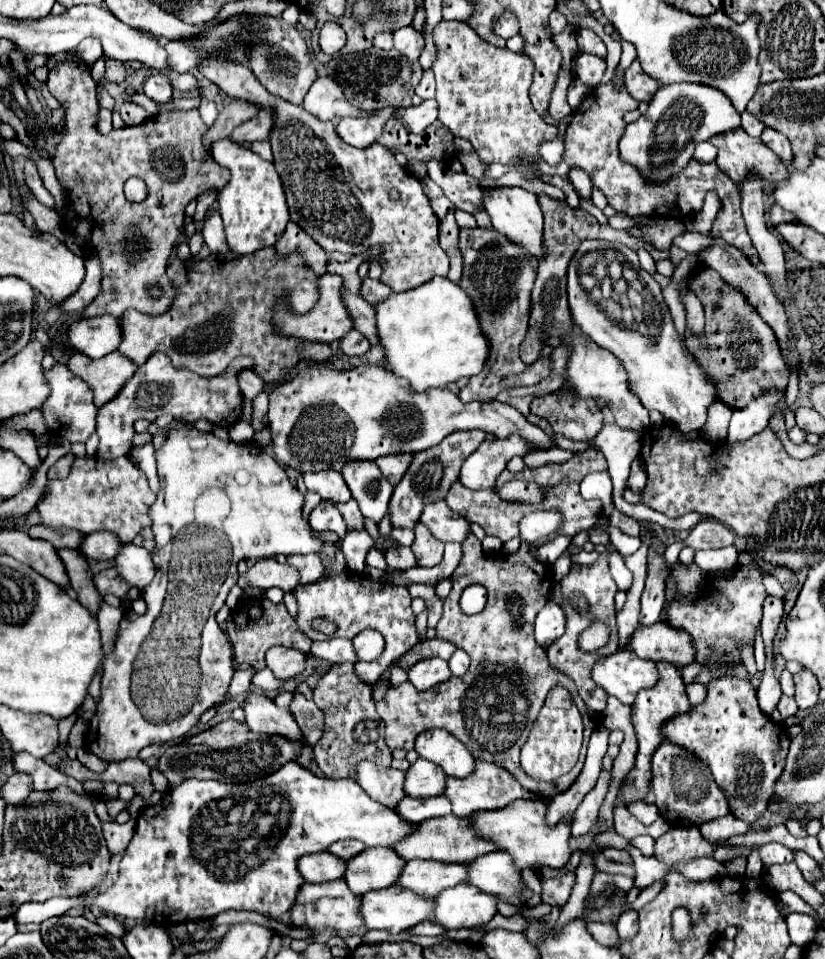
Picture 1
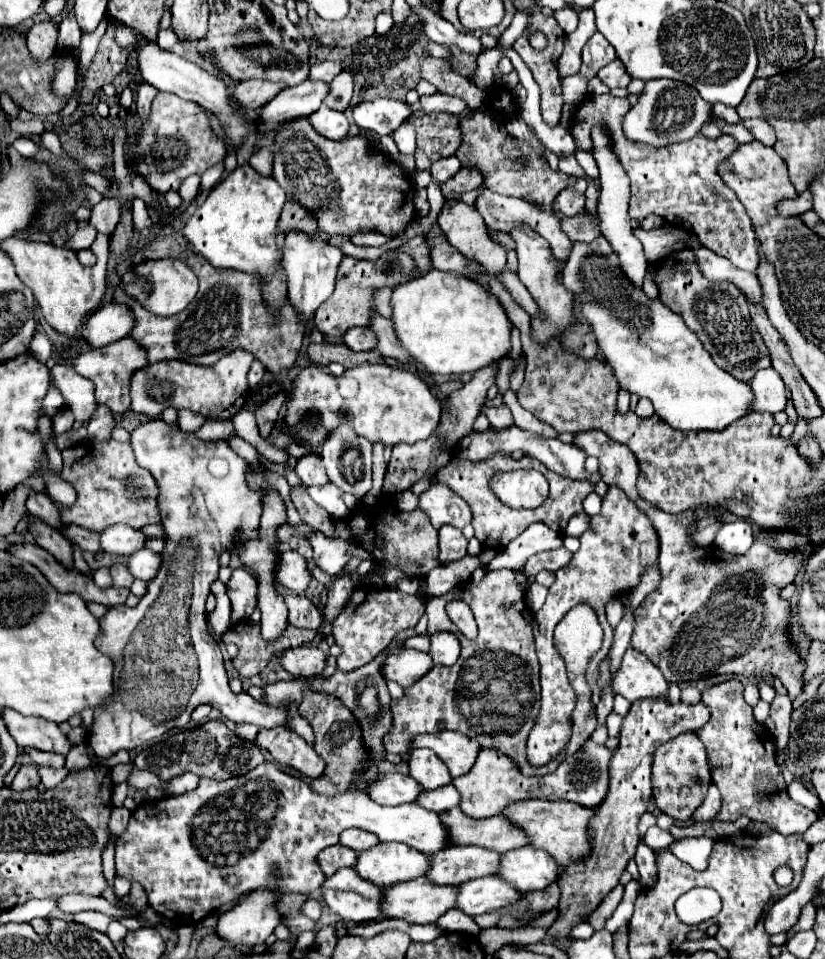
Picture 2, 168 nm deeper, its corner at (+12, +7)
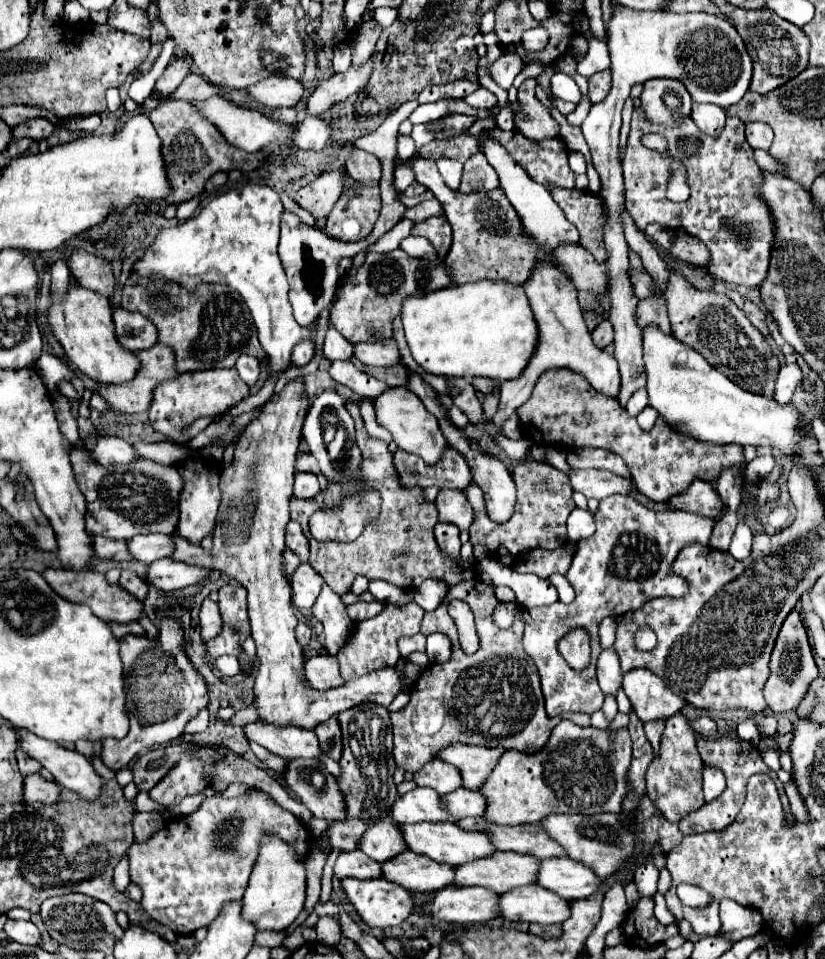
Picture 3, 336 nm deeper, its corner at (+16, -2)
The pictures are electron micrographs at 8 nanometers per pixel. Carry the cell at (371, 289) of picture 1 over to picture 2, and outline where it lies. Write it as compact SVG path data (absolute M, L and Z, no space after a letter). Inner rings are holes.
M378 290L378 292L376 292L376 310L378 310L380 316L388 316L388 318L392 318L390 296L392 296L392 290Z

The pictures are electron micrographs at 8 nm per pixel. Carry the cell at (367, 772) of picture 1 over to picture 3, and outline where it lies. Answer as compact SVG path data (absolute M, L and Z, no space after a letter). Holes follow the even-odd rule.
M416 787L400 795L390 809L390 819L398 823L418 823L418 821L454 821L440 805L440 795L430 787Z

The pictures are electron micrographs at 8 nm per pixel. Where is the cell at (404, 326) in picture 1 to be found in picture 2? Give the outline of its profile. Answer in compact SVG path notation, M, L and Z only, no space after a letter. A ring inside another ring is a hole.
M430 270L394 288L394 328L404 350L422 362L430 374L476 372L510 356L510 332L502 302L468 276Z

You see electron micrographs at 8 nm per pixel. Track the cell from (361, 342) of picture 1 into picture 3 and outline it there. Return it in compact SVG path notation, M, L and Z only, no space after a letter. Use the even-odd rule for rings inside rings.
M380 339L374 343L354 343L354 357L368 367L388 367L400 363L400 353L394 339Z

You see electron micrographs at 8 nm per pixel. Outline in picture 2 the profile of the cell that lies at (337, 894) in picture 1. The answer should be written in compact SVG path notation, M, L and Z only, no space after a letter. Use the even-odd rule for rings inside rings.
M340 868L334 876L326 878L322 894L330 910L346 922L364 924L384 918L380 914L380 894L384 894L384 888L360 878L354 868Z

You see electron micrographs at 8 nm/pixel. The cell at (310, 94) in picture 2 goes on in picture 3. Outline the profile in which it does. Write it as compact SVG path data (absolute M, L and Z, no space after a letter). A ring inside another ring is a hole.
M366 61L362 67L350 67L346 73L332 75L330 79L320 81L312 91L312 95L306 99L304 113L320 115L330 111L336 103L344 101L360 87L364 87L364 81L368 81L370 73L372 73L372 61Z

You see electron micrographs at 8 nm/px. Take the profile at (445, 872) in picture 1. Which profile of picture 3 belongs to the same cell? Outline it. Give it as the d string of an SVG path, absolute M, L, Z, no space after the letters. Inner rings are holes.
M496 851L488 857L480 857L454 867L454 883L478 885L494 893L504 893L512 887L532 883L532 879L536 877L538 863L538 859L518 855L512 851Z

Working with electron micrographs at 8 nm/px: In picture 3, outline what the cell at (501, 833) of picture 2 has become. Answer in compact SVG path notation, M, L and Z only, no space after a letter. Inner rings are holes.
M466 817L466 819L456 821L456 825L466 831L480 831L488 835L496 851L514 851L520 855L536 857L536 859L564 855L564 849L560 849L554 839L548 839L548 835L540 831L540 823L500 827L480 817Z

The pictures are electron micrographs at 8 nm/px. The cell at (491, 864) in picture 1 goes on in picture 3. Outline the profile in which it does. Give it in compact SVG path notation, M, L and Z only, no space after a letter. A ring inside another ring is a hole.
M552 857L540 861L536 885L570 901L592 895L600 885L600 879L588 871L588 867L574 863L568 857Z

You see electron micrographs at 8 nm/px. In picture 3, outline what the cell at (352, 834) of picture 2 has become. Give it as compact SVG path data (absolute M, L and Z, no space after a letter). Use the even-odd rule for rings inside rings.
M384 819L368 827L358 841L358 849L378 863L392 859L398 851L406 851L400 831L396 831L396 823L392 819Z

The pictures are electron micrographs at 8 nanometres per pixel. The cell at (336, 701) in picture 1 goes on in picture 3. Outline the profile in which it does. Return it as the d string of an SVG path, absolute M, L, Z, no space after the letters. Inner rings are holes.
M330 717L324 723L318 723L314 727L314 733L320 741L320 749L332 757L334 761L340 761L342 757L342 733L340 733L340 723L336 717Z

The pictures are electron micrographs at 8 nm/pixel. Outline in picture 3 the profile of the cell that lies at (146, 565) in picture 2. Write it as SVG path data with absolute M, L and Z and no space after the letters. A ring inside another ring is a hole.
M158 559L148 565L148 575L146 581L160 591L174 591L186 585L194 585L206 577L208 569L204 567L192 567L180 561L172 559Z

